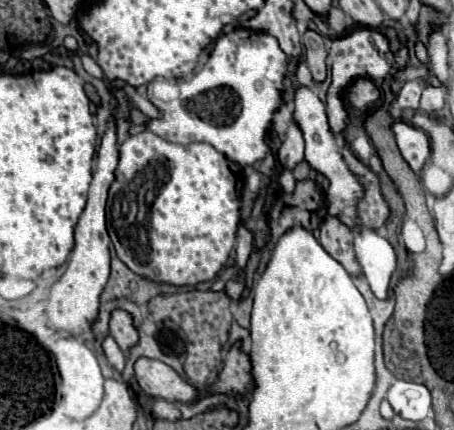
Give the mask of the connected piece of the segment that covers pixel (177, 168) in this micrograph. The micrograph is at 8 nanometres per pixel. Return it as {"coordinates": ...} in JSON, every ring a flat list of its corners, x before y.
{"coordinates":[[141,131,119,145,119,163,115,181,107,199,107,231,117,257,139,277,175,287,211,281,227,263,235,247,237,227,241,221,243,169,219,153,209,143,179,145,163,137]]}

